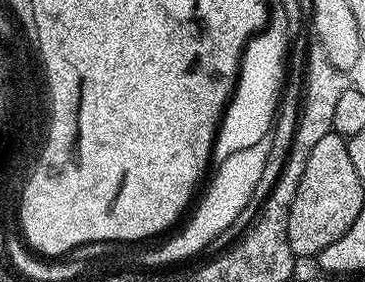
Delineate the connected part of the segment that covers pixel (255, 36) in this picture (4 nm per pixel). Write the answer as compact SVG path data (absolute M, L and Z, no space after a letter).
M249 30L247 33L246 40L242 42L242 47L237 50L238 56L242 56L242 66L233 67L233 81L231 82L230 91L226 94L226 98L222 102L222 110L218 110L218 122L214 122L214 134L210 134L210 146L206 146L206 162L202 162L202 170L198 170L198 178L194 178L194 186L190 186L191 200L197 199L202 191L210 185L210 181L216 176L220 164L224 164L224 160L228 160L228 156L232 156L232 152L240 152L242 148L248 148L251 144L256 144L256 140L267 137L267 135L271 133L276 121L276 111L280 105L280 95L284 89L284 81L282 82L282 65L286 62L286 47L288 47L291 38L292 36L264 36L264 30Z

